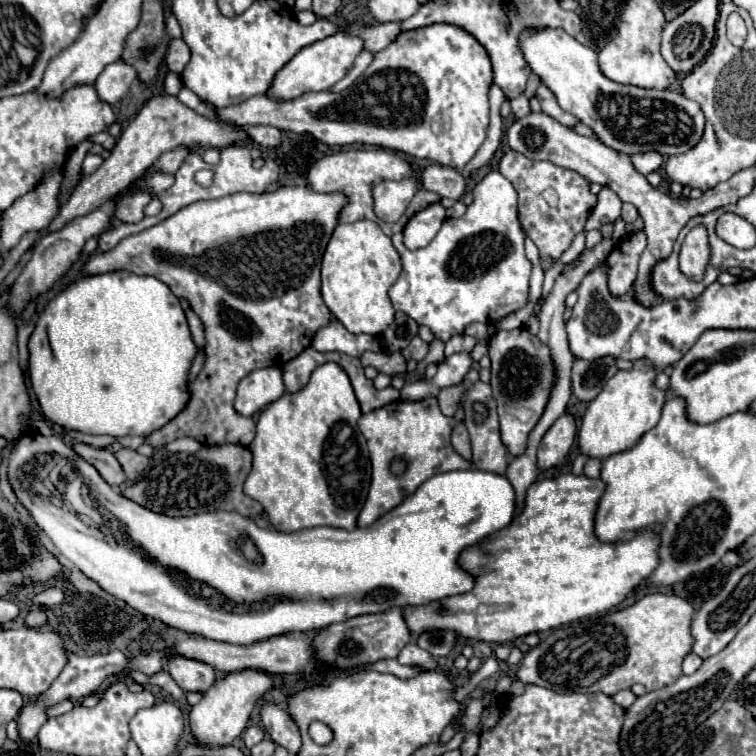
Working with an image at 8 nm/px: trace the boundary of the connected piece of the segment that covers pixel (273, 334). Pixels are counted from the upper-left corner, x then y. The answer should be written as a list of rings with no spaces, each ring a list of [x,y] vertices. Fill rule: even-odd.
[[[282,186],[264,194],[230,194],[218,200],[200,200],[144,232],[124,238],[110,252],[90,256],[84,268],[86,274],[130,270],[160,278],[178,298],[190,302],[206,330],[206,364],[190,382],[188,406],[164,428],[152,432],[146,444],[162,448],[178,438],[194,438],[204,446],[248,446],[254,440],[256,422],[234,410],[236,386],[254,368],[274,366],[274,358],[278,366],[284,366],[312,344],[320,328],[330,324],[330,310],[320,296],[320,260],[344,202],[342,194],[318,194],[310,192],[308,186]]]

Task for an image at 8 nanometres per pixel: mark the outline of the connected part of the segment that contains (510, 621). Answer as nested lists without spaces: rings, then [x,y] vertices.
[[[562,474],[556,478],[544,478],[544,480],[536,480],[530,490],[528,490],[528,498],[526,498],[526,506],[522,510],[520,516],[516,516],[512,520],[512,524],[500,532],[496,532],[492,538],[488,538],[486,542],[482,542],[480,546],[474,548],[466,548],[460,556],[460,566],[464,570],[468,570],[470,574],[476,576],[476,586],[472,592],[466,594],[458,594],[452,598],[442,598],[440,602],[430,602],[428,606],[418,606],[418,608],[406,608],[404,618],[408,622],[410,632],[416,636],[420,634],[420,630],[456,630],[456,634],[460,634],[460,638],[476,638],[476,640],[484,640],[484,642],[494,642],[494,644],[506,644],[506,642],[514,642],[520,636],[526,634],[540,634],[540,632],[548,632],[550,628],[556,628],[560,624],[578,620],[578,618],[586,618],[586,616],[594,616],[606,610],[616,608],[618,604],[622,604],[660,564],[660,532],[652,532],[652,530],[642,530],[638,532],[632,540],[628,542],[600,542],[596,532],[594,532],[594,516],[596,516],[596,508],[598,502],[602,498],[602,494],[606,492],[606,484],[600,478],[588,478],[588,476],[576,476],[576,474]]]

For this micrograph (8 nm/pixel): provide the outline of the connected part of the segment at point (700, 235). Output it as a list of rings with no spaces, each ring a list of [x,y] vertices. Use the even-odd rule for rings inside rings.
[[[694,226],[684,238],[684,244],[680,250],[680,270],[690,280],[700,282],[704,278],[708,262],[710,262],[708,230],[704,226]]]

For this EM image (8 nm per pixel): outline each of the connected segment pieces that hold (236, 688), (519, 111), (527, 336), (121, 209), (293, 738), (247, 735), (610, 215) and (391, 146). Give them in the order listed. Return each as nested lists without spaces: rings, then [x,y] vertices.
[[[242,670],[218,676],[208,692],[202,696],[202,700],[190,710],[190,726],[194,738],[208,746],[232,744],[232,740],[240,736],[240,732],[246,728],[254,704],[272,688],[272,684],[272,676],[264,670]]]
[[[524,94],[510,100],[510,104],[512,104],[512,112],[514,112],[516,118],[524,118],[524,116],[530,114],[530,104],[528,104],[528,98]]]
[[[526,328],[514,330],[498,330],[488,344],[490,360],[492,360],[492,392],[498,402],[500,416],[500,432],[502,442],[508,452],[522,454],[526,446],[528,432],[534,428],[538,418],[544,412],[544,406],[550,396],[550,388],[554,382],[554,366],[548,354],[548,348],[536,340]]]
[[[136,192],[132,196],[124,196],[120,200],[120,206],[116,208],[116,218],[122,222],[140,222],[144,218],[144,206],[152,200],[152,196],[148,192]]]
[[[264,704],[260,718],[262,718],[266,732],[274,740],[274,744],[286,748],[292,754],[296,754],[300,750],[300,746],[302,746],[300,730],[288,712],[278,708],[276,704]]]
[[[250,726],[250,728],[246,728],[246,732],[244,732],[244,744],[246,744],[246,748],[252,748],[252,746],[258,744],[262,738],[264,738],[264,732],[262,732],[258,726]]]
[[[602,188],[598,202],[586,222],[586,230],[600,230],[604,224],[614,224],[620,218],[620,206],[620,198],[610,188]]]
[[[432,24],[402,32],[390,46],[376,54],[374,62],[362,72],[362,76],[346,90],[334,92],[312,92],[300,98],[280,100],[272,96],[252,98],[244,106],[232,106],[232,110],[220,110],[220,114],[238,124],[268,124],[280,130],[296,134],[312,134],[316,140],[328,146],[348,144],[370,144],[420,160],[434,160],[442,166],[462,170],[468,160],[476,154],[488,132],[488,88],[492,84],[492,64],[480,46],[480,42],[466,30],[452,24]]]

